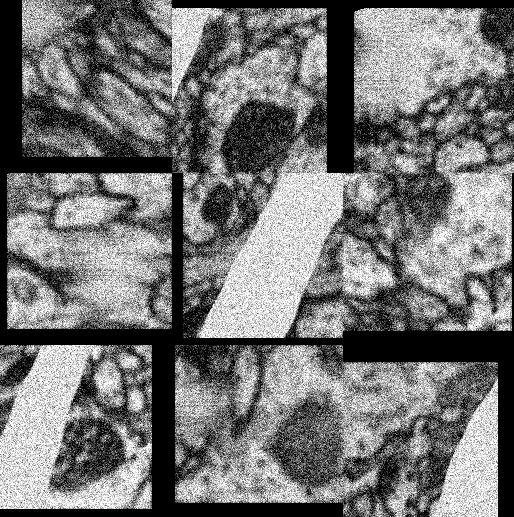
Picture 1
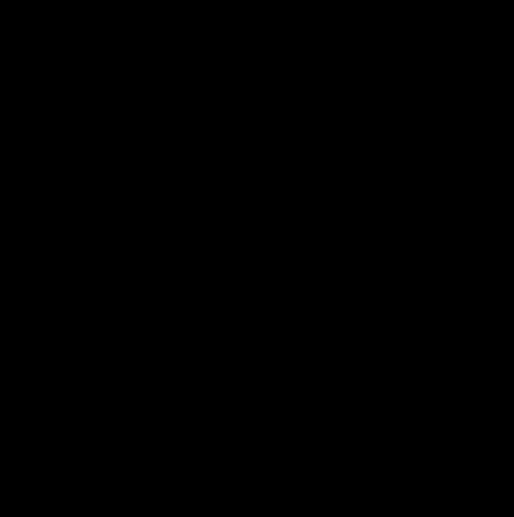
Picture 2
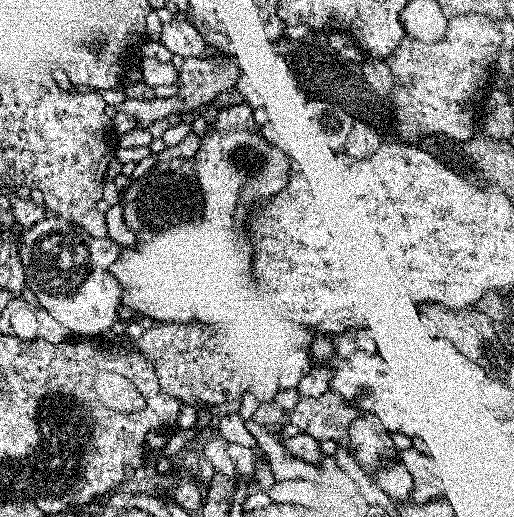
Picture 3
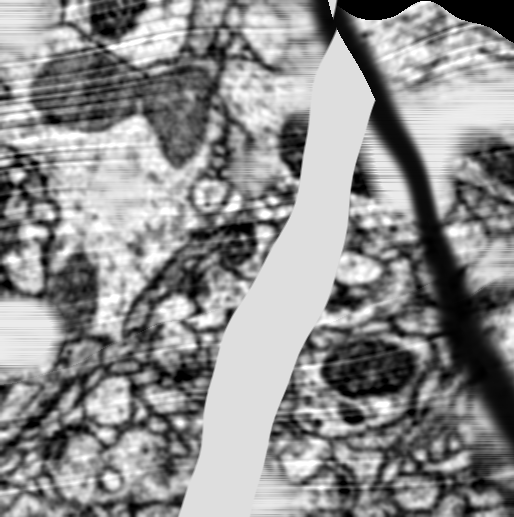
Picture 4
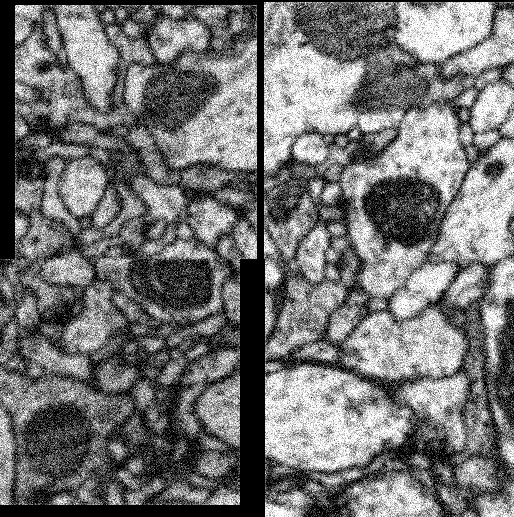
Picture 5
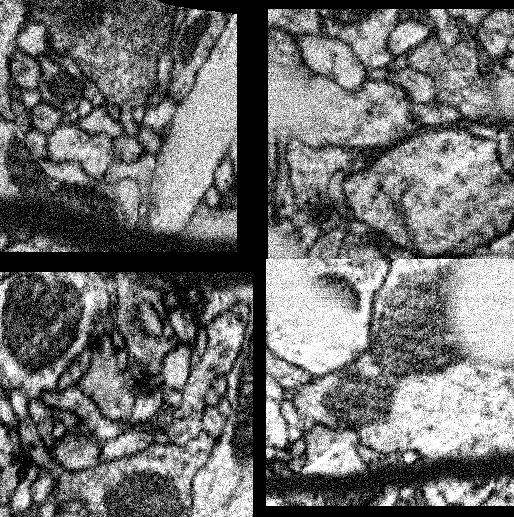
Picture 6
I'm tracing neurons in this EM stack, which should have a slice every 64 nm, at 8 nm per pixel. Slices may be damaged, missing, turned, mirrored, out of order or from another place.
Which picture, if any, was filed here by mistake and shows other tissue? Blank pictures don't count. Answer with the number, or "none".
3

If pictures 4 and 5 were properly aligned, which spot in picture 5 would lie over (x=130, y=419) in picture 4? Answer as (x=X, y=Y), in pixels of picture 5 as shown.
(x=74, y=211)

